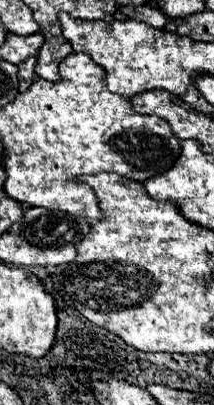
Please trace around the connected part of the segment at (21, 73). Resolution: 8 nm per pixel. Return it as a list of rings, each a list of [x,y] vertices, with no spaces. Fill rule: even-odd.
[[[31,57],[29,59],[25,59],[21,65],[17,65],[17,77],[19,77],[19,91],[25,91],[31,83],[33,83],[33,79],[35,79],[35,73],[33,73],[33,61],[31,61]]]

